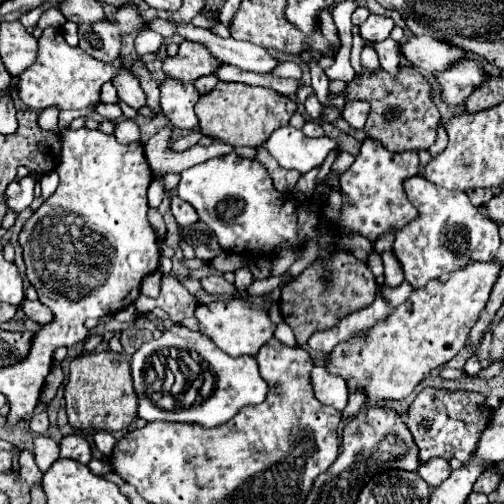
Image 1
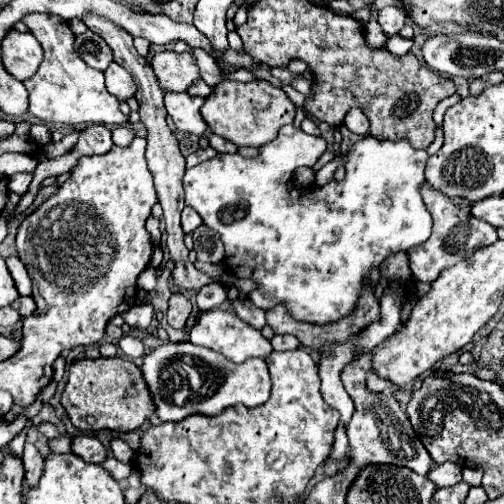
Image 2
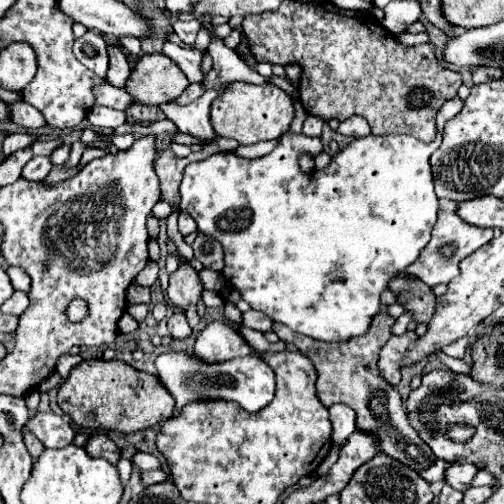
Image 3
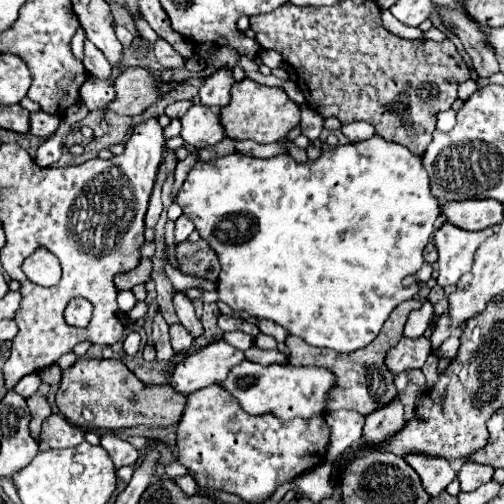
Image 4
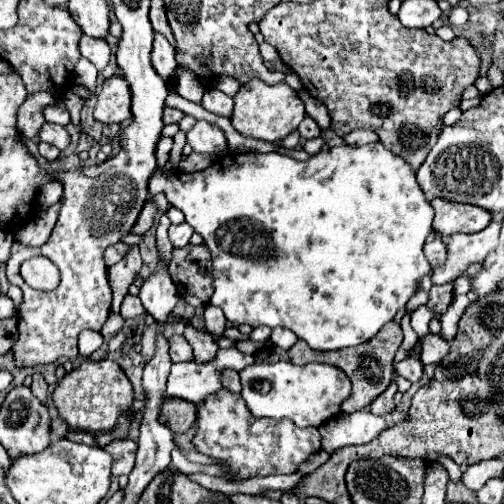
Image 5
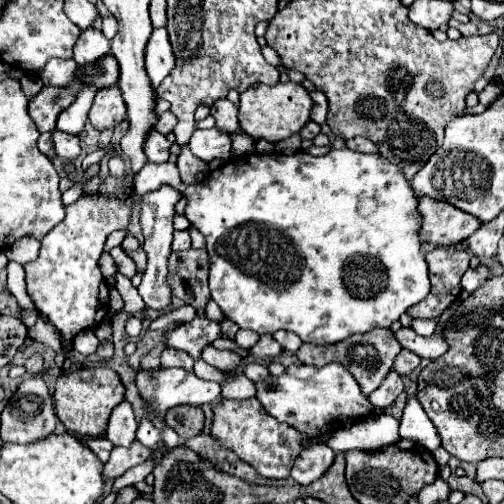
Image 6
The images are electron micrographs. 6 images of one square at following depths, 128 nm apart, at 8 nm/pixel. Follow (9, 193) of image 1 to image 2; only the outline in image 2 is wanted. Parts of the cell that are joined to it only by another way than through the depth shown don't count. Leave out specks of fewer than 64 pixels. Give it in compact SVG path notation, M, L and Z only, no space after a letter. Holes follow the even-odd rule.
M20 172L20 174L14 174L14 176L10 176L10 180L8 180L8 188L10 188L12 192L16 192L16 194L24 194L24 192L28 190L32 178L34 178L32 172Z

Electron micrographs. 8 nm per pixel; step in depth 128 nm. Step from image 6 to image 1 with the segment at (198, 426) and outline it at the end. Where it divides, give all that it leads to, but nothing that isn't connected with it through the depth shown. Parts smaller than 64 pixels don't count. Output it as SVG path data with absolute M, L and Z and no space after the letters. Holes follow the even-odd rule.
M112 350L76 356L70 362L70 378L64 388L64 400L72 428L92 428L104 432L126 430L132 420L138 418L138 396L132 386L128 358Z

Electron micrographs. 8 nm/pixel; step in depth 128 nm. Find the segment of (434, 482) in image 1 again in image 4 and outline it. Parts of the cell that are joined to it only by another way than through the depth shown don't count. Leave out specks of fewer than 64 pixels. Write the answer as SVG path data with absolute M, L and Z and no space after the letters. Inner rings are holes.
M478 462L464 464L458 472L462 492L476 490L480 484L486 484L488 480L492 480L492 474L494 474L494 468L488 464L478 464Z

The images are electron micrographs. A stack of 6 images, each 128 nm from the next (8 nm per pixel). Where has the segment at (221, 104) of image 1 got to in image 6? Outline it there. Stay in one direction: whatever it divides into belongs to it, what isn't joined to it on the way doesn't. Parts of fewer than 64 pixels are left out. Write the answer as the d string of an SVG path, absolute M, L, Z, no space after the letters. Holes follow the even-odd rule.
M278 82L276 86L254 84L252 88L240 94L238 120L248 136L256 140L264 138L268 142L280 142L292 134L298 134L310 122L312 106L314 102L302 84L296 82Z

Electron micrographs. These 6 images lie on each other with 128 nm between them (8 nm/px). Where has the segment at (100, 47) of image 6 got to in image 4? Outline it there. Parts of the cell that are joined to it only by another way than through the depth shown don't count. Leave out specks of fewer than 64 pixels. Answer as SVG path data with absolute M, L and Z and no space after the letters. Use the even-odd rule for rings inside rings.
M90 40L84 42L84 66L96 78L108 78L112 72L112 66L106 56Z

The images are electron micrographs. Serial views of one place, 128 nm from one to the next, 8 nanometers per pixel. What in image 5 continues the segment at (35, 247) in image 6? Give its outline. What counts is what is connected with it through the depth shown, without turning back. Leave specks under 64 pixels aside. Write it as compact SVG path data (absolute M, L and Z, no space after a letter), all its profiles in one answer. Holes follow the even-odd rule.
M62 202L50 206L48 210L46 208L38 208L34 220L30 220L24 228L18 230L16 240L22 246L42 246L50 238L50 232L52 232L52 228L56 224L60 206L62 206Z

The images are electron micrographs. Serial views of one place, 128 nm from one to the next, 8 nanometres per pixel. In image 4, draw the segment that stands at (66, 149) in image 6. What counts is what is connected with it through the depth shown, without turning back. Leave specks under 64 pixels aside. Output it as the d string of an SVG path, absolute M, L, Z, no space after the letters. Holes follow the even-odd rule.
M36 112L30 116L30 124L32 124L32 134L40 136L40 138L48 138L58 130L60 118L52 116L48 112Z

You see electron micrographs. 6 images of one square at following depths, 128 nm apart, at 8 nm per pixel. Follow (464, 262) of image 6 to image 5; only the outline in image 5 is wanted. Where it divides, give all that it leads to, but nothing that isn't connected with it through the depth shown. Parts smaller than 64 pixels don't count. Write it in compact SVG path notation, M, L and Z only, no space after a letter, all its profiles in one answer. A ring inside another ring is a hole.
M442 235L431 242L427 242L424 245L423 252L432 268L442 265L447 258L446 242L442 238ZM448 282L444 286L432 286L430 290L430 310L434 314L444 314L454 298L454 282Z

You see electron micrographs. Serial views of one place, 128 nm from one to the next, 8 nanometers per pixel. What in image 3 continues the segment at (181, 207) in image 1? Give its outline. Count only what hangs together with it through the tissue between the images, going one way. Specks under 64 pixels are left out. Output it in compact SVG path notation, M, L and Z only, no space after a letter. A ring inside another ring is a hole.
M180 214L180 218L178 218L178 228L180 228L180 234L182 236L188 236L190 232L196 232L196 222L192 220L192 216L188 216L188 214Z

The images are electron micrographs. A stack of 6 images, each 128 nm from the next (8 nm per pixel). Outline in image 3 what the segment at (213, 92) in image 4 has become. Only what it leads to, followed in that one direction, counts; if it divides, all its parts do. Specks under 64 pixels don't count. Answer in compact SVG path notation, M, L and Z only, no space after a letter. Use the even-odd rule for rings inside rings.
M212 40L212 44L208 46L208 54L212 56L214 66L202 80L206 90L220 92L234 80L258 80L260 84L268 83L266 77L248 68L234 50L226 48L222 40Z

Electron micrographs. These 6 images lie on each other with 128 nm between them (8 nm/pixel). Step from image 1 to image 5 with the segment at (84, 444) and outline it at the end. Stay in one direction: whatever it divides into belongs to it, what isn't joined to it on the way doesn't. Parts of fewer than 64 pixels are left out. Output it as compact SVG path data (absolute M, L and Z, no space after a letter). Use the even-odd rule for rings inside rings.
M114 440L104 450L114 458L112 462L112 476L122 476L132 472L136 460L136 442L132 440Z

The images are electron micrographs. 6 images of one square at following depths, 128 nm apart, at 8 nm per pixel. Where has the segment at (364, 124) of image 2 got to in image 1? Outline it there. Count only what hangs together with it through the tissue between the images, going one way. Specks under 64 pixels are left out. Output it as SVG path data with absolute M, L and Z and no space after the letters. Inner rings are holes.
M346 102L342 116L352 128L362 130L364 124L366 124L366 116L368 116L368 104L364 104L364 102Z

